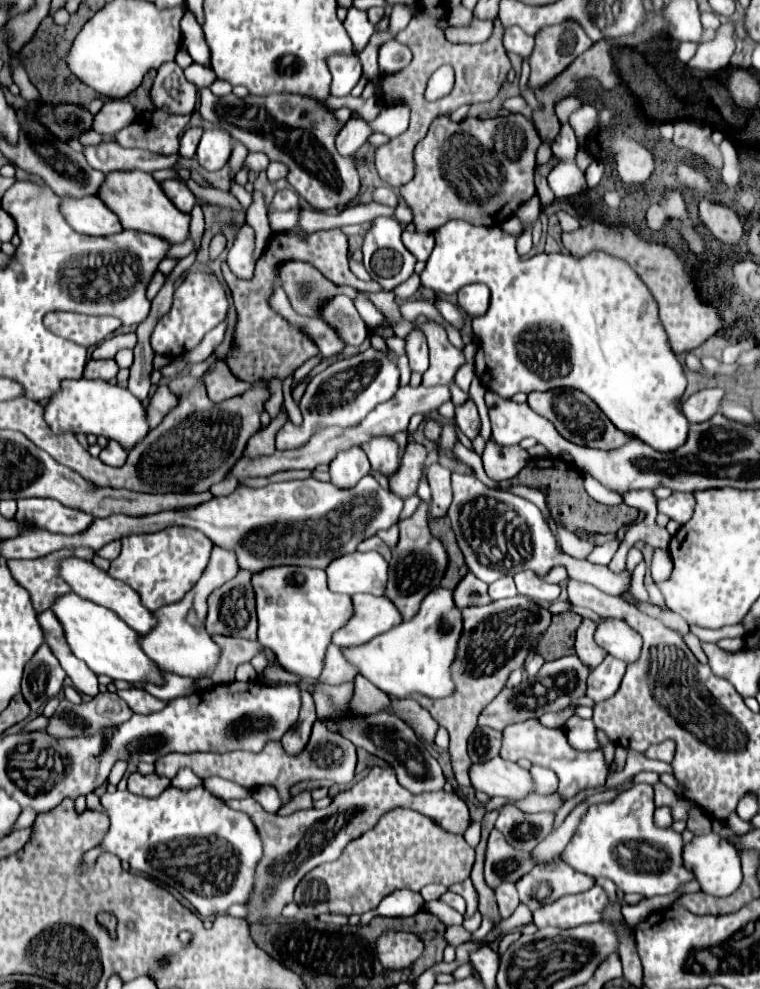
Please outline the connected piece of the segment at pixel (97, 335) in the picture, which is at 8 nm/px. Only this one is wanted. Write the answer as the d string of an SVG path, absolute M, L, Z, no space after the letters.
M54 311L44 317L44 325L58 337L70 339L82 347L96 347L120 327L116 317L90 317L80 313Z

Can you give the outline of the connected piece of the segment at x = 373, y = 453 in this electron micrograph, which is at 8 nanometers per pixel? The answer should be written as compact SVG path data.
M374 437L370 443L362 445L372 469L390 477L398 469L398 445L392 437Z

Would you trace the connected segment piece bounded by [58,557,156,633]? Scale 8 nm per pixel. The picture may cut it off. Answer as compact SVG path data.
M64 557L64 561L60 561L60 565L58 565L58 571L60 571L60 577L64 581L68 581L70 589L76 595L80 595L96 605L102 605L106 609L112 609L118 617L122 617L122 621L126 625L130 625L138 633L148 633L152 629L152 625L156 625L156 619L152 617L152 613L140 603L138 593L132 587L124 585L122 581L116 581L114 577L110 577L106 571L98 569L92 561L84 561L78 557Z

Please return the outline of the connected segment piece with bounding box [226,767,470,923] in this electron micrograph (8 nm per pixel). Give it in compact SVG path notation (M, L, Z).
M374 767L362 781L358 781L354 787L338 793L332 803L326 809L304 809L296 811L288 817L280 817L276 813L264 811L252 797L248 799L228 799L228 807L246 813L252 823L256 825L262 845L264 845L264 855L260 859L260 865L256 865L256 889L252 891L252 901L246 901L248 915L246 921L262 921L262 919L274 919L282 913L284 905L292 901L292 893L298 885L298 881L312 871L314 867L336 861L342 853L342 849L348 845L350 839L356 835L362 835L366 829L374 827L374 823L384 815L386 811L394 807L408 807L414 811L420 811L432 819L436 819L444 829L452 833L464 833L468 823L470 823L470 813L468 805L464 799L456 793L446 793L446 791L436 791L436 793L422 793L422 795L412 795L406 791L398 779L394 769L384 769L384 767Z

